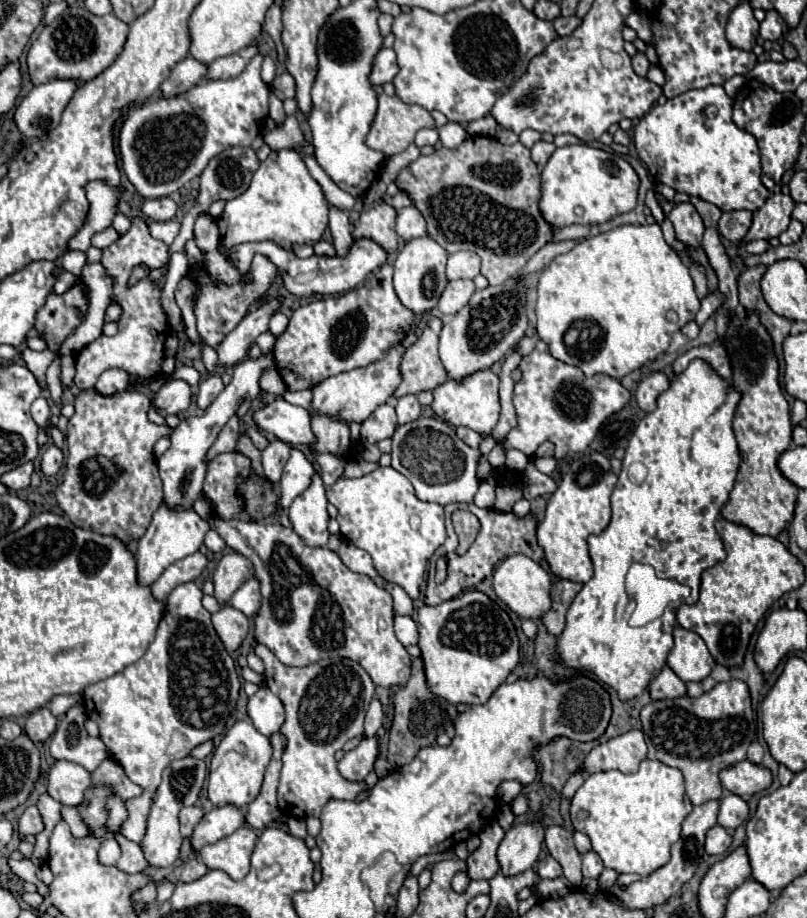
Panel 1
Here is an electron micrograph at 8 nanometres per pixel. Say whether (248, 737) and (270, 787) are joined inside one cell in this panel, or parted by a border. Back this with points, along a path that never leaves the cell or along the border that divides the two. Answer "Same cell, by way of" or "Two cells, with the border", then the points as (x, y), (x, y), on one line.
Two cells, with the border (245, 809), (258, 796), (263, 784), (266, 768), (272, 759), (273, 748), (270, 737)

